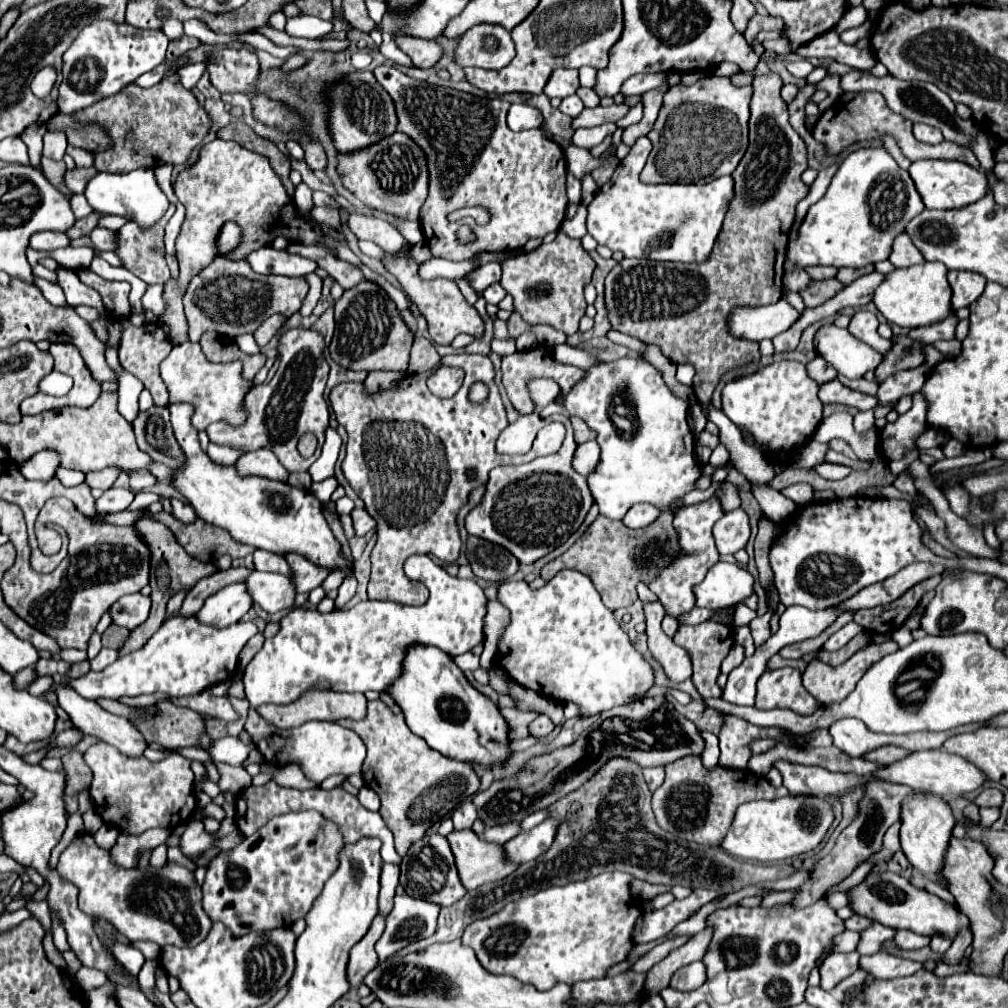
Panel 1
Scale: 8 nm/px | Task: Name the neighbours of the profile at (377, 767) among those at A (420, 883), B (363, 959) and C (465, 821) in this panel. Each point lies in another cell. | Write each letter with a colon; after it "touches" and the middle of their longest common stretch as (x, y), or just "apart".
A: touches (412, 844)
B: apart
C: touches (459, 805)

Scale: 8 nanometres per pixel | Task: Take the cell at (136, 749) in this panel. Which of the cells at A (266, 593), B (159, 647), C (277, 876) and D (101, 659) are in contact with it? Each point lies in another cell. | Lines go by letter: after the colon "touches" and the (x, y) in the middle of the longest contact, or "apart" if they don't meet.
A: apart
B: touches (78, 693)
C: apart
D: apart

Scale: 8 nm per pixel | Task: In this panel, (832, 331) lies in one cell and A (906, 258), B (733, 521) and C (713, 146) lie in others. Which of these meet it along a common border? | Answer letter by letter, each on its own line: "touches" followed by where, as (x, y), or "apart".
A: apart
B: apart
C: apart

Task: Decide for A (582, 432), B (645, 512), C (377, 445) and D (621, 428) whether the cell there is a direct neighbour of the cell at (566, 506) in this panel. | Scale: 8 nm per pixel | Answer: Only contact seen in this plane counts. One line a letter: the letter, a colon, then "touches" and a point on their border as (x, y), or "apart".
A: touches (573, 431)
B: apart
C: touches (535, 457)
D: touches (590, 490)

